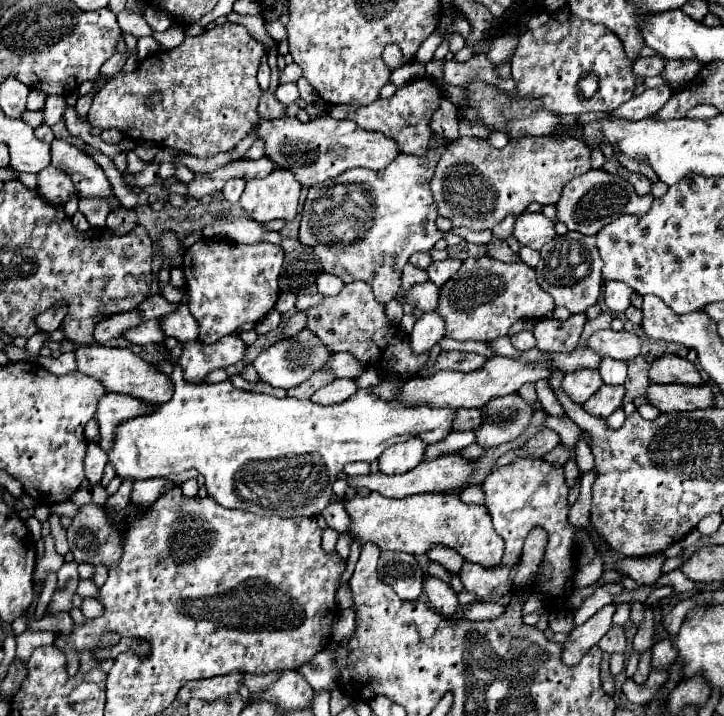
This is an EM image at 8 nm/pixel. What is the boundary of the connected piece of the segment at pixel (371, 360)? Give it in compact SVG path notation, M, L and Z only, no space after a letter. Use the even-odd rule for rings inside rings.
M354 281L344 285L344 289L334 297L324 297L316 307L304 311L308 321L306 329L316 333L324 347L330 353L352 353L358 361L364 361L368 367L386 375L390 369L398 373L402 381L412 379L418 371L428 363L428 353L412 353L408 333L404 333L398 325L390 325L384 313L384 305L374 299L372 287L364 281Z

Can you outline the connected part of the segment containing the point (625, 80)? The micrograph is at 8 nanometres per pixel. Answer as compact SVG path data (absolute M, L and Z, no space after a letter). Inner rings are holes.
M568 7L554 13L548 19L548 23L544 23L542 27L538 27L534 31L526 31L520 37L518 49L512 57L512 77L516 79L516 83L518 83L516 91L522 97L542 99L544 109L550 109L560 115L580 115L580 113L590 113L590 111L610 113L610 111L618 109L624 101L632 99L634 89L636 89L636 75L632 73L632 59L628 59L628 55L624 53L622 41L616 37L616 33L612 33L606 25L598 25L598 23L590 23L590 21L572 17ZM588 73L594 73L598 77L600 87L590 99L584 99L582 91L578 89L578 81L582 77L586 77Z

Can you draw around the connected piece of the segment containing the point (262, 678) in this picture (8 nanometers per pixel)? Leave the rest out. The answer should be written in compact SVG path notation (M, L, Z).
M272 672L266 675L245 674L242 683L248 687L250 693L258 693L266 690L278 677L278 672Z

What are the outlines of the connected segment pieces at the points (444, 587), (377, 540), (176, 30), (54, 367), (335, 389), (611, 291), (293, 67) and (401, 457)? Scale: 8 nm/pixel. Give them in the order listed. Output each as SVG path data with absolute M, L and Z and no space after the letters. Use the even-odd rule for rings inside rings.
M428 577L424 579L424 593L428 597L428 603L446 617L452 617L458 613L458 595L450 589L448 583L436 579L436 577Z
M370 493L368 497L344 497L342 503L350 515L350 527L346 533L352 541L360 541L360 547L370 541L378 545L380 551L424 555L434 545L442 545L458 551L466 561L478 563L484 569L492 569L502 561L504 539L496 533L486 505L462 503L458 493L422 493L404 499L390 499L380 493Z
M170 27L168 31L164 31L164 33L152 33L152 37L162 45L162 47L166 47L166 49L172 49L172 47L178 47L182 41L184 41L184 29L182 27Z
M75 352L63 353L59 358L40 356L40 365L55 375L65 375L76 370Z
M336 379L336 381L332 381L332 385L318 389L310 399L320 405L334 405L334 403L344 401L352 393L356 393L354 379Z
M608 281L604 285L604 299L606 305L612 313L624 313L630 307L630 297L632 297L632 289L620 281Z
M296 63L286 65L280 71L280 83L290 83L290 81L298 81L298 77L302 77L302 69Z
M420 439L406 441L402 445L388 447L380 457L380 473L384 475L402 475L414 469L424 457L424 443Z

